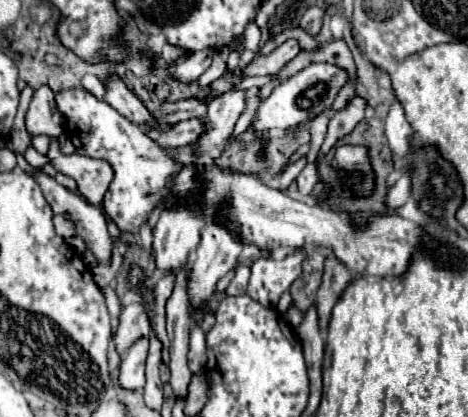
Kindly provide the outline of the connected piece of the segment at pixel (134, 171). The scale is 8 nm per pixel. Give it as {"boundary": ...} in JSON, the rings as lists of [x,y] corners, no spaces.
{"boundary":[[[67,89],[55,95],[57,107],[65,117],[69,137],[73,139],[77,153],[105,159],[113,171],[113,183],[105,195],[103,209],[105,213],[119,225],[121,231],[139,231],[145,223],[147,215],[159,201],[171,201],[171,193],[165,189],[167,177],[179,169],[175,161],[171,161],[155,141],[145,135],[145,127],[129,121],[119,111],[115,111],[103,99],[97,99],[85,89]]]}

